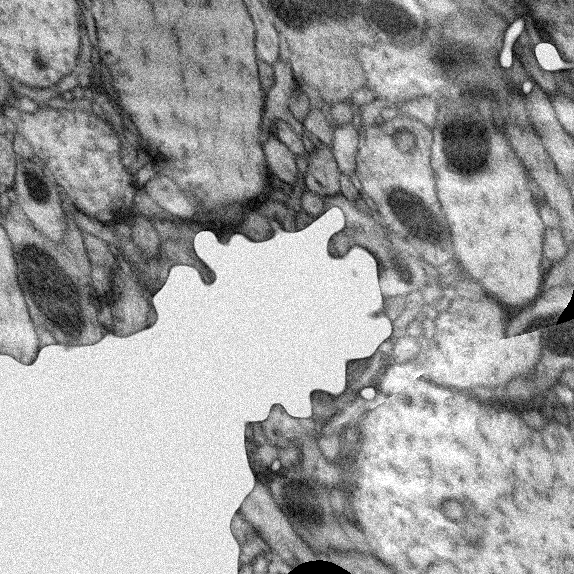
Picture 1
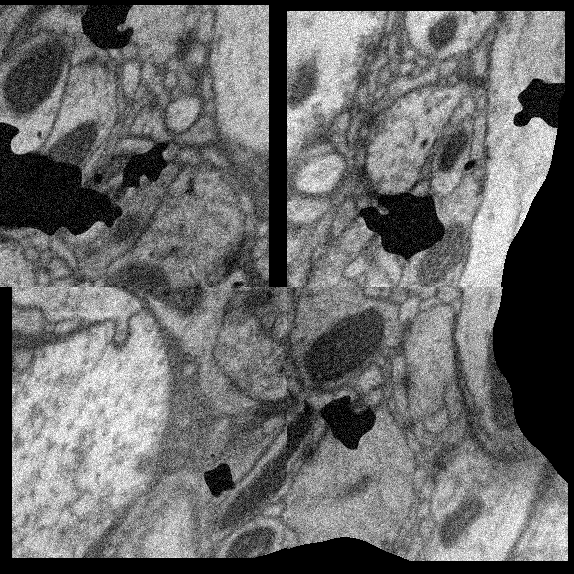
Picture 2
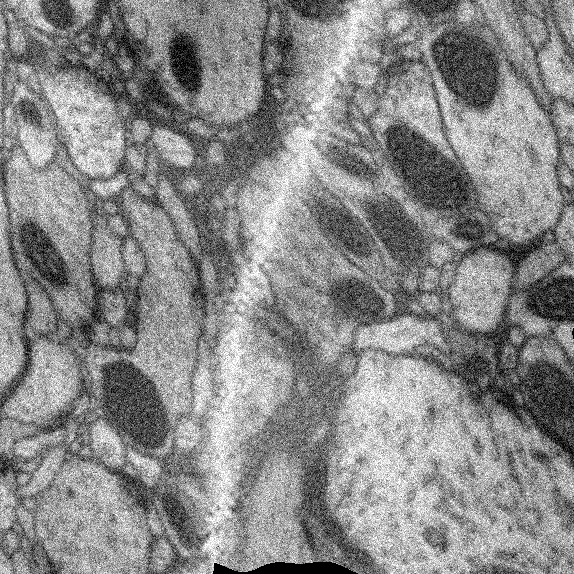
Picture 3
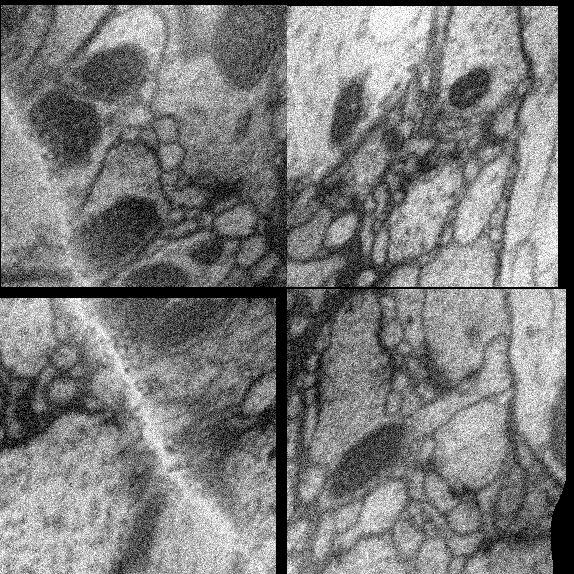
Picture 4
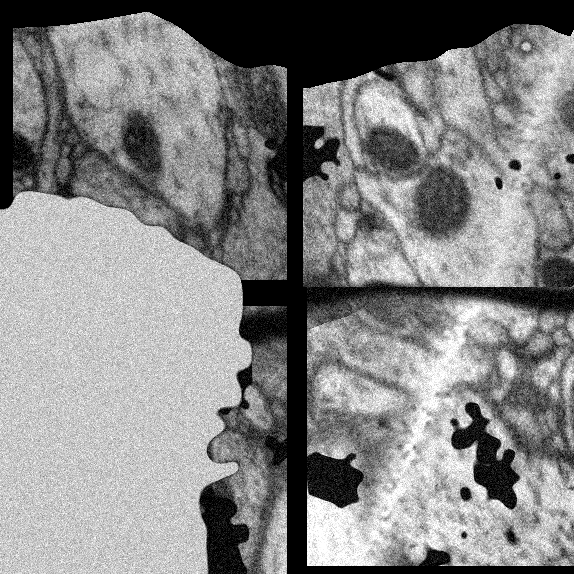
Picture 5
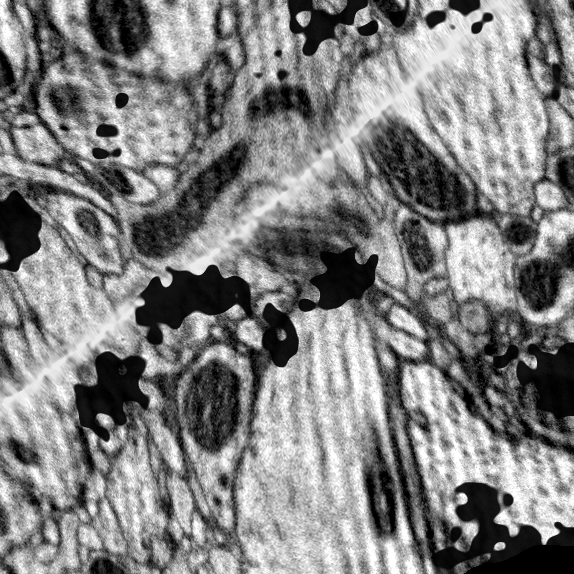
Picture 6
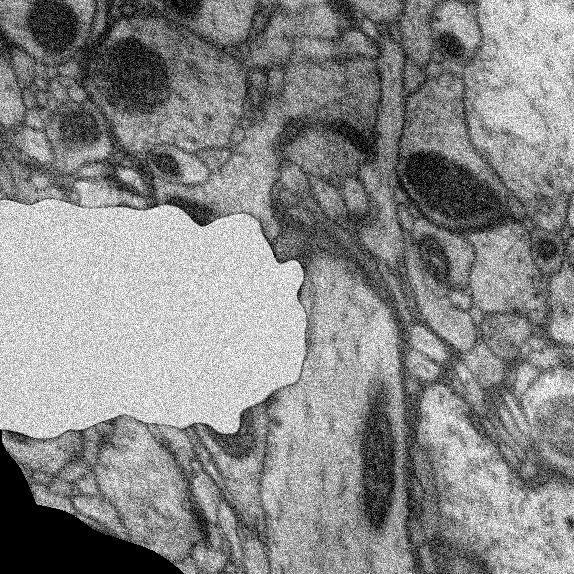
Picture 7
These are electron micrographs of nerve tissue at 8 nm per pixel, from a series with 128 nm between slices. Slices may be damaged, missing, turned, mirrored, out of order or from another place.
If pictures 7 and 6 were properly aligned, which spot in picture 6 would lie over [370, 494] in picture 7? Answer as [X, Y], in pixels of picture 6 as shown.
[371, 474]

